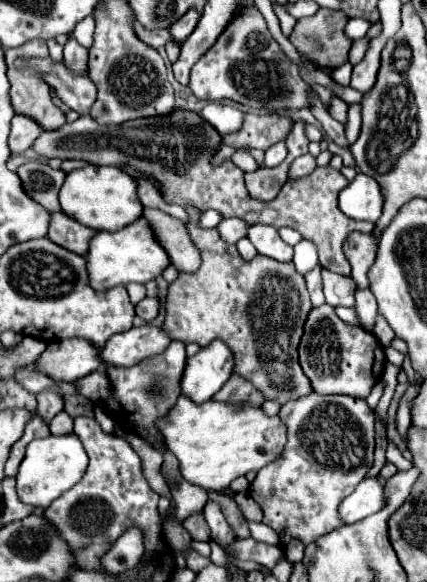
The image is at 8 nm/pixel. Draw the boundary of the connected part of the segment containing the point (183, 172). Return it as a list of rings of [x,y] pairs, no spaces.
[[[175,109],[165,117],[135,119],[121,125],[97,125],[91,115],[79,117],[75,123],[67,123],[57,131],[45,131],[33,143],[35,153],[53,159],[83,159],[91,165],[123,165],[129,163],[139,171],[153,175],[163,187],[163,199],[177,205],[193,205],[201,211],[217,209],[223,217],[239,217],[251,225],[265,223],[273,227],[297,229],[305,239],[311,239],[319,249],[319,263],[339,275],[351,275],[351,265],[343,255],[343,241],[349,233],[371,233],[373,223],[353,221],[345,217],[337,207],[337,195],[349,181],[333,167],[317,167],[311,175],[287,181],[277,199],[263,203],[249,197],[245,189],[243,171],[229,163],[221,167],[211,165],[215,149],[221,145],[221,135],[203,121],[197,113]]]

